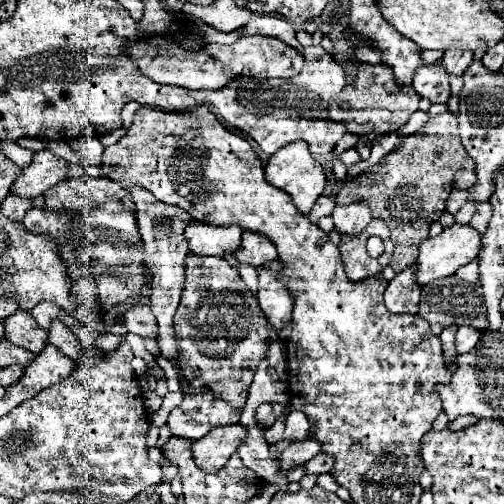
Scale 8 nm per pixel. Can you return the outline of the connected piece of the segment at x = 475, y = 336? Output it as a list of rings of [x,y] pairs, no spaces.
[[[461,326],[461,328],[457,330],[457,352],[459,352],[459,354],[465,354],[465,352],[473,350],[475,344],[479,342],[479,338],[481,338],[481,334],[479,334],[475,328],[471,328],[471,326]]]

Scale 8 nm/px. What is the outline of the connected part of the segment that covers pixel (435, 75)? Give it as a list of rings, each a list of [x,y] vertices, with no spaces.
[[[439,62],[417,70],[413,88],[421,98],[429,98],[431,102],[445,104],[449,100],[449,76]]]

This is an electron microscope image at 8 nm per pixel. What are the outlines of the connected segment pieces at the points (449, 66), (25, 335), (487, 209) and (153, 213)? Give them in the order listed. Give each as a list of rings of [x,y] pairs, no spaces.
[[[447,50],[441,64],[445,66],[445,70],[453,76],[463,76],[465,70],[471,66],[473,62],[473,54],[471,52],[463,52],[463,50]]]
[[[17,310],[9,318],[5,318],[5,338],[29,352],[39,352],[47,342],[47,330],[37,326],[29,312]]]
[[[489,202],[479,204],[471,222],[469,222],[469,226],[473,226],[479,232],[479,236],[483,236],[483,230],[487,230],[487,222],[491,220],[491,214],[493,214],[493,206]]]
[[[133,186],[127,190],[133,196],[133,202],[137,206],[137,226],[141,234],[141,242],[145,248],[145,262],[149,262],[151,276],[151,310],[157,318],[159,326],[159,350],[161,356],[167,358],[171,364],[179,366],[179,346],[175,342],[175,330],[173,330],[173,316],[179,306],[183,282],[185,282],[185,256],[187,256],[187,242],[183,242],[183,230],[191,222],[191,216],[177,208],[177,206],[165,206],[163,202],[155,200],[151,192],[141,190],[139,186]]]

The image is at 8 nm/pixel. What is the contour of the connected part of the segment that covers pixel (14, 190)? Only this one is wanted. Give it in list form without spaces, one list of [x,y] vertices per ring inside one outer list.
[[[41,150],[33,154],[29,166],[21,168],[21,174],[11,186],[11,194],[21,198],[35,198],[45,194],[49,188],[65,180],[67,160],[55,156],[51,150]]]

